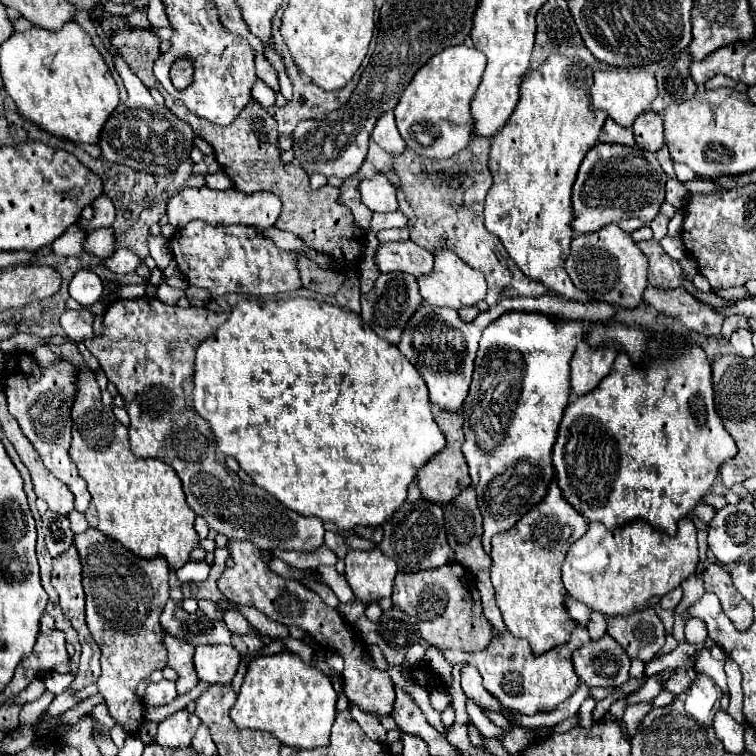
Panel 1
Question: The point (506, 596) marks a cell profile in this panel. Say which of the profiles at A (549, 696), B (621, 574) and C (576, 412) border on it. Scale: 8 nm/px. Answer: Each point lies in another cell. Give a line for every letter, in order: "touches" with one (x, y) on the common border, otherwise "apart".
A: touches (531, 647)
B: touches (564, 560)
C: touches (568, 502)

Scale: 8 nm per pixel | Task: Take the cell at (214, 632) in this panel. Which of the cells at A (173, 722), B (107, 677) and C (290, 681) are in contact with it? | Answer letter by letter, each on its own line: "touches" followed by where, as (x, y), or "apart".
A: apart
B: touches (160, 614)
C: apart

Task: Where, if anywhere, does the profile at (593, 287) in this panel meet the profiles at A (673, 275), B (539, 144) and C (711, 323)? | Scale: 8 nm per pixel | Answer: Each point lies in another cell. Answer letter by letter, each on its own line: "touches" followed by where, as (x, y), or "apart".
A: touches (647, 262)
B: touches (569, 275)
C: touches (643, 292)

